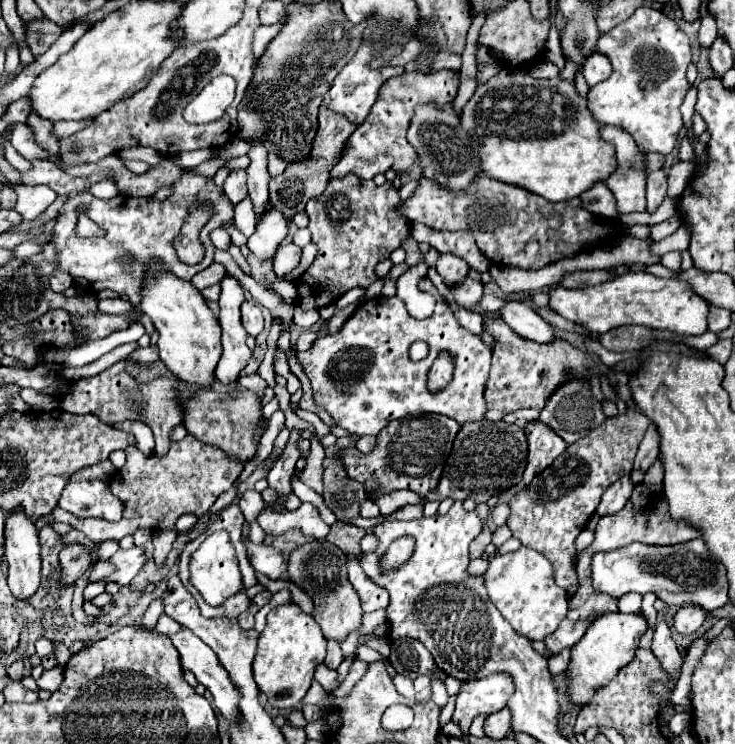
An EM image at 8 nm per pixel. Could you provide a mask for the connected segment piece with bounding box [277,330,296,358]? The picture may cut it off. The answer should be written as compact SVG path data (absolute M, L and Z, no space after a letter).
M285 330L285 332L281 332L277 344L279 348L285 353L287 358L295 356L296 352L291 345L290 332L288 330Z

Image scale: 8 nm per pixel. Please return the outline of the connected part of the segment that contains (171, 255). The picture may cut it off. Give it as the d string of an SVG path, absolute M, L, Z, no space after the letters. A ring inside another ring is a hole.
M185 170L183 176L173 184L173 194L167 196L165 200L157 200L155 196L137 198L137 196L127 196L127 194L117 194L115 198L101 200L101 198L95 198L91 192L79 192L77 196L69 196L69 200L63 204L57 216L57 224L53 228L55 246L59 250L57 270L67 270L75 278L75 286L91 294L97 294L101 290L113 290L117 294L127 294L131 304L139 306L141 290L145 288L143 282L147 282L159 268L175 274L181 280L191 280L197 272L211 266L215 246L209 234L215 228L225 228L231 222L233 222L233 204L215 186L213 178L205 178L197 174L195 170ZM191 202L215 202L215 206L219 206L219 210L215 210L215 218L203 230L203 244L207 248L207 254L203 262L199 262L199 266L187 266L179 262L179 258L175 258L175 250L171 244L175 234L179 234L179 226L183 226L183 218L187 216L187 206L191 206ZM81 204L89 206L87 216L105 232L103 236L89 236L89 238L77 236L77 230L75 230L77 210L75 208ZM123 256L133 258L131 270L123 268L123 260L121 260Z

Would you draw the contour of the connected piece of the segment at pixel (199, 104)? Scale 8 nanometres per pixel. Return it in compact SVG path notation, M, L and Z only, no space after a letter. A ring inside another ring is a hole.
M217 76L213 78L185 108L183 116L191 124L205 124L213 122L223 116L225 108L233 102L235 96L235 80L231 76Z

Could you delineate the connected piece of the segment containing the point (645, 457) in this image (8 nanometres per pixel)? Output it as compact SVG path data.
M649 424L647 432L645 432L645 438L639 446L639 452L637 452L637 458L635 458L635 468L641 468L641 470L647 470L659 456L659 446L661 446L661 436L659 436L659 430L655 424Z

